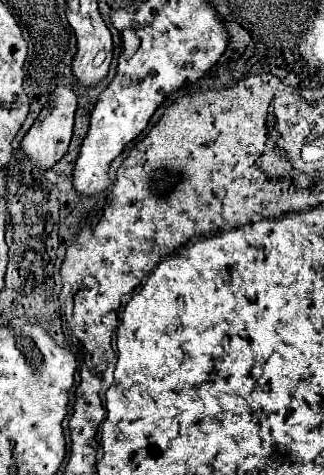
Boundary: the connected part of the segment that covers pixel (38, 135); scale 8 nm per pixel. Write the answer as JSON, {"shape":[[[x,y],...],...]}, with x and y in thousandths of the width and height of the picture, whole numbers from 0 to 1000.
{"shape":[[[188,179],[157,213],[133,225],[133,234],[120,238],[114,255],[102,259],[102,267],[83,276],[83,284],[65,297],[65,314],[71,322],[96,335],[96,343],[127,356],[145,360],[157,356],[213,314],[213,297],[219,297],[219,276],[225,276],[225,242],[231,242],[231,225],[238,225],[238,200],[219,192],[219,183]]]}

